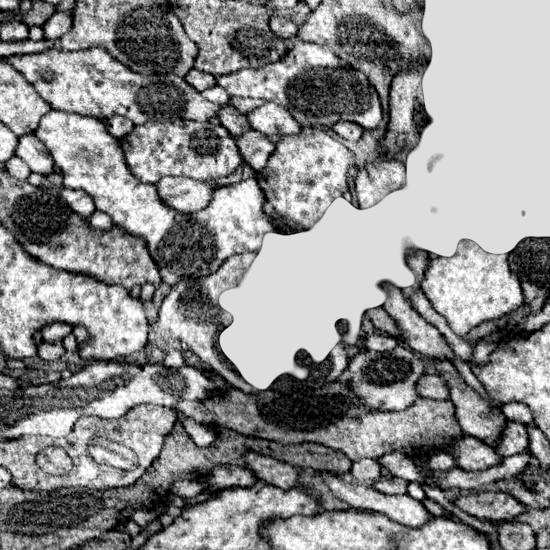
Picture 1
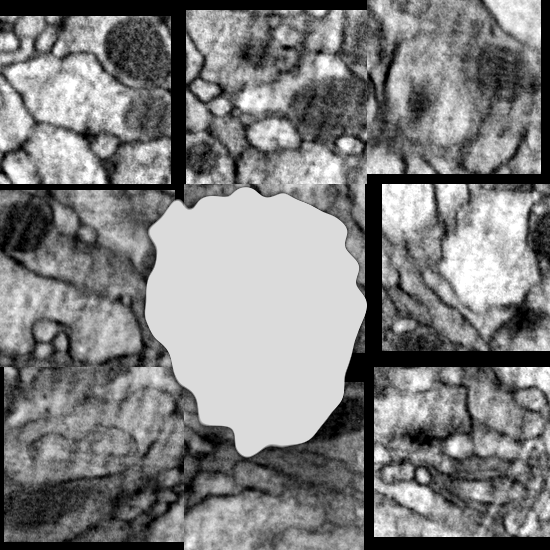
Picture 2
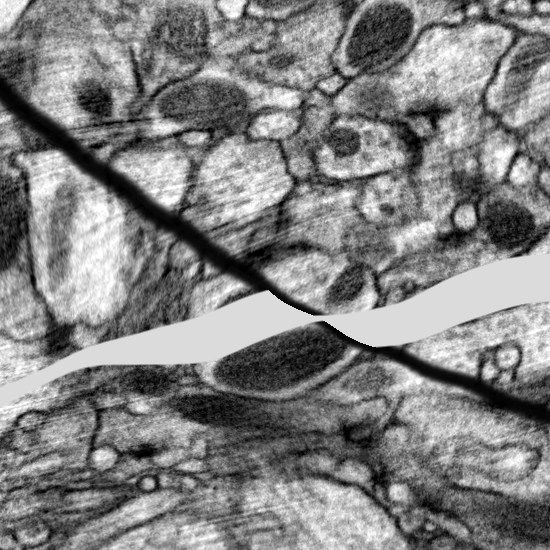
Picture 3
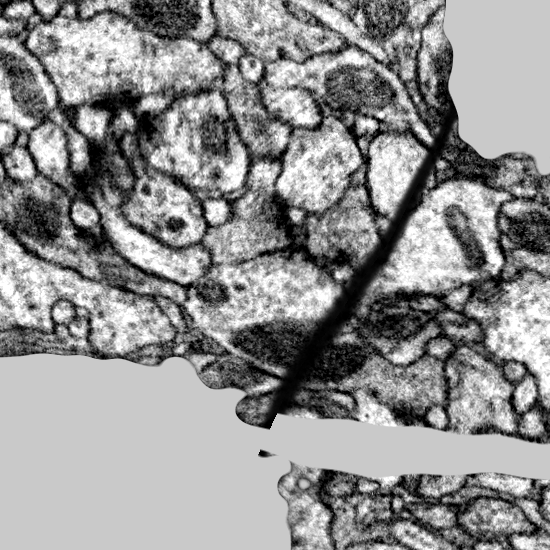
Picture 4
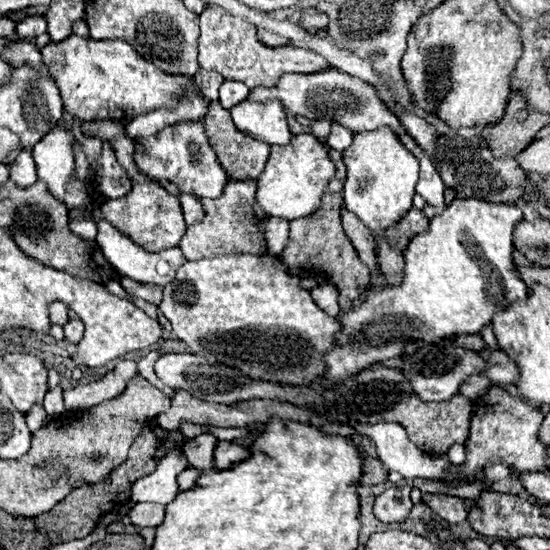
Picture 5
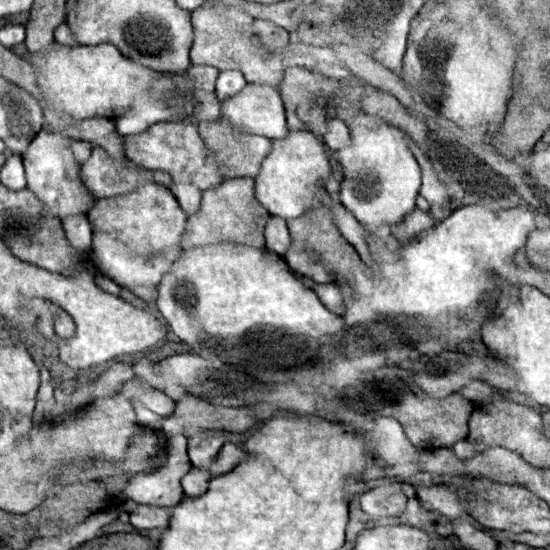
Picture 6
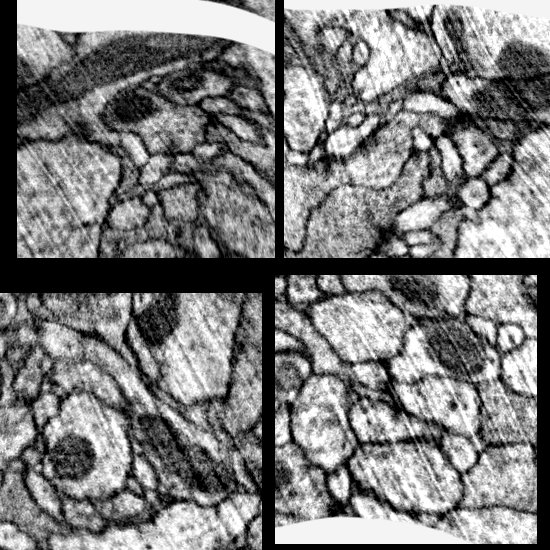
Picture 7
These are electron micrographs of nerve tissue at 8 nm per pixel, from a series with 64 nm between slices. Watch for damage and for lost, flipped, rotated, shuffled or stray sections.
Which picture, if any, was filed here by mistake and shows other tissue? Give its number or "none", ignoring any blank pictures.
none

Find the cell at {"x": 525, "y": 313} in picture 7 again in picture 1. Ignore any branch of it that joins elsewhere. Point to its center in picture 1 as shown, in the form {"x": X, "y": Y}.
{"x": 233, "y": 36}

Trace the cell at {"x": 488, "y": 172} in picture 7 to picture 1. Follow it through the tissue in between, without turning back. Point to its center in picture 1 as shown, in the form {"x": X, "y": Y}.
{"x": 270, "y": 470}

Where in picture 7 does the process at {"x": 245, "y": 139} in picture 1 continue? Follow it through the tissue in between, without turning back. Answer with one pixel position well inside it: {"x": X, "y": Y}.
{"x": 505, "y": 477}

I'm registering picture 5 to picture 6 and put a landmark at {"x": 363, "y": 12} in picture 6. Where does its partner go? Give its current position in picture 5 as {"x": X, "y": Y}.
{"x": 359, "y": 16}

